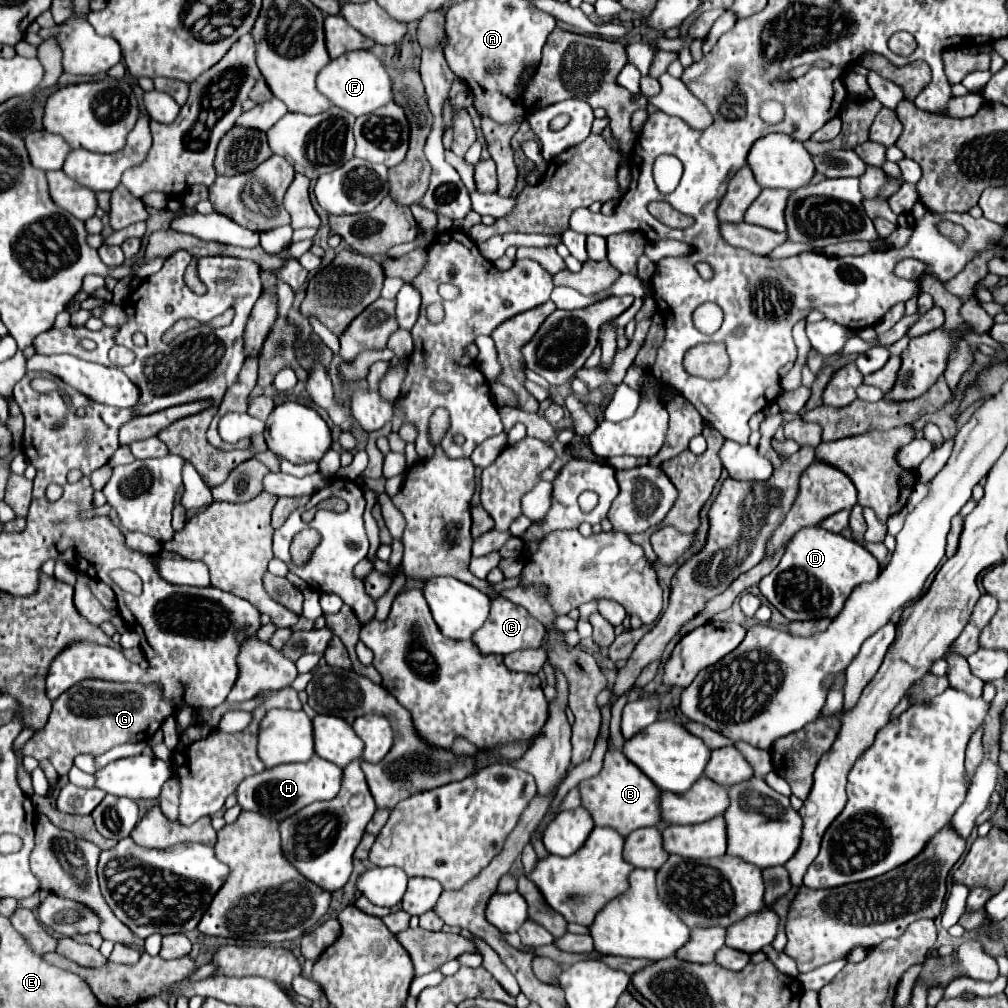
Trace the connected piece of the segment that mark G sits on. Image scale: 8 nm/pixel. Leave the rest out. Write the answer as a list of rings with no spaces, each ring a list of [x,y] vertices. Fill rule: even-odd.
[[[86,678],[52,702],[46,725],[34,732],[22,748],[22,754],[34,756],[36,760],[50,760],[56,772],[66,776],[74,756],[100,756],[126,742],[148,742],[170,714],[174,714],[174,704],[162,696],[158,684],[126,684]]]

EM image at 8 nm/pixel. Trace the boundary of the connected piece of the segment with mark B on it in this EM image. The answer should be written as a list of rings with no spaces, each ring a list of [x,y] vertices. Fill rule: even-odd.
[[[608,750],[604,756],[604,766],[600,774],[596,774],[594,778],[582,780],[578,784],[578,792],[580,792],[582,808],[590,812],[596,826],[610,826],[622,836],[628,836],[628,832],[644,826],[660,828],[660,820],[662,820],[660,808],[658,808],[660,790],[620,750]]]

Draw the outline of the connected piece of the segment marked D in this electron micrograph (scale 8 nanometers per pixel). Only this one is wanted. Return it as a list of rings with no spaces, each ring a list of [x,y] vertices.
[[[806,526],[800,528],[788,542],[780,564],[760,580],[760,592],[764,598],[768,598],[768,602],[778,608],[790,622],[792,620],[820,620],[820,618],[832,618],[838,616],[838,612],[842,610],[846,598],[850,596],[850,592],[862,584],[862,582],[870,582],[878,576],[878,560],[858,542],[848,540],[840,534],[834,534],[830,530],[824,530],[820,526]]]

